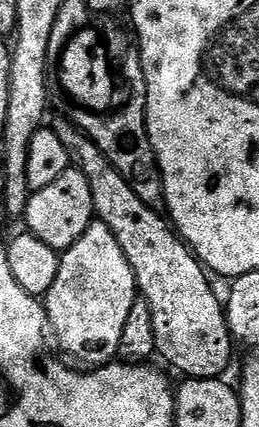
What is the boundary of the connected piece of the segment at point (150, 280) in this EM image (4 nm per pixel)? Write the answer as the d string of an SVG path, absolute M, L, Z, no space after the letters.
M57 117L51 123L51 130L67 148L70 164L76 165L83 177L87 177L96 218L115 233L115 241L119 241L119 249L123 249L135 273L140 298L145 299L151 309L156 354L162 355L175 370L182 371L182 376L191 379L224 376L233 359L235 344L225 320L222 300L217 300L201 260L189 250L185 240L160 210L135 197L131 185L123 181L111 161L107 161L105 154L74 123Z

